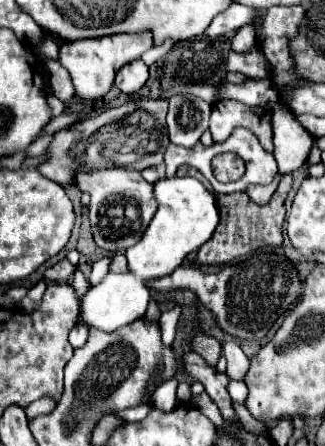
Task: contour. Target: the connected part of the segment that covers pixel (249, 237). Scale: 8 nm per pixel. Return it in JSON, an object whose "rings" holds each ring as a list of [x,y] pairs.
{"rings":[[[291,173],[281,175],[279,187],[273,193],[271,201],[267,205],[253,203],[245,193],[231,193],[231,195],[217,195],[213,189],[209,189],[219,205],[219,225],[213,233],[213,237],[199,249],[195,257],[195,265],[225,265],[233,261],[239,255],[251,253],[259,247],[281,247],[283,243],[283,221],[285,221],[285,197],[291,189]]]}

